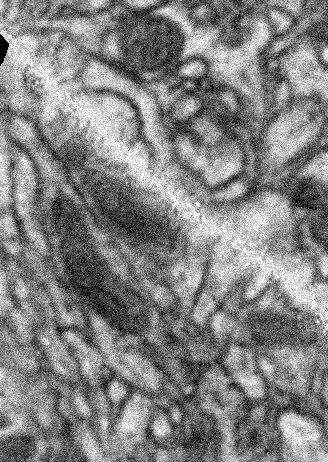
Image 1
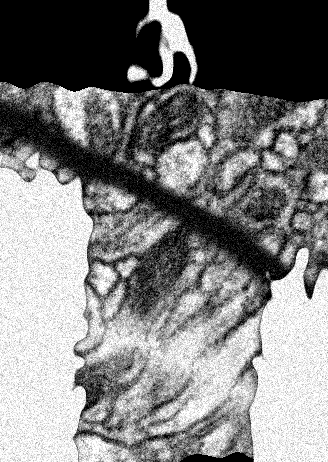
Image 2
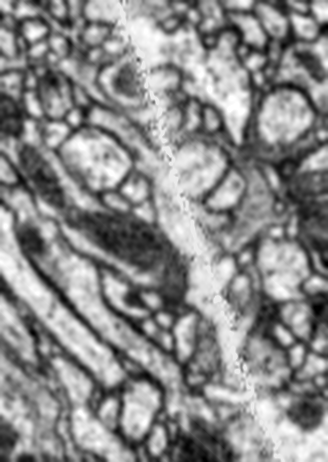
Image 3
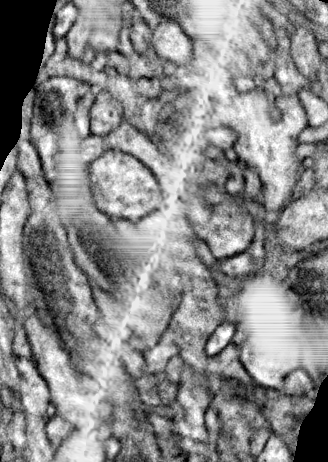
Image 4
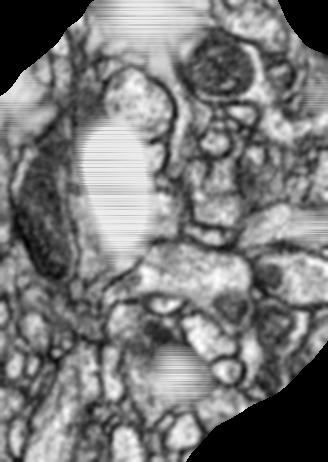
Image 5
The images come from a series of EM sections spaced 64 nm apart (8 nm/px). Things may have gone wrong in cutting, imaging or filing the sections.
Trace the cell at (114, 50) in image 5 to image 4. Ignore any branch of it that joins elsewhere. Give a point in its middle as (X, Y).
(82, 119)

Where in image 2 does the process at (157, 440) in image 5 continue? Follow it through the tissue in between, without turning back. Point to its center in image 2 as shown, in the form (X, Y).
(271, 202)

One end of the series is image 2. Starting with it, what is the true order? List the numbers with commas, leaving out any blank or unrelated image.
2, 3, 4, 1, 5

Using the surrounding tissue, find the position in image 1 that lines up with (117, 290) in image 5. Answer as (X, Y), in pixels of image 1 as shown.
(203, 304)

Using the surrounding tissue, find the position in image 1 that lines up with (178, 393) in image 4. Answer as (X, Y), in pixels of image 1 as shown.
(227, 345)

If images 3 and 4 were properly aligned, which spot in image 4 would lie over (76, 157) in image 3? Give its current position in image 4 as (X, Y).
(106, 177)

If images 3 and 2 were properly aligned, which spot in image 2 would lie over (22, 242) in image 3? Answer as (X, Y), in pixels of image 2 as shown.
(165, 399)

